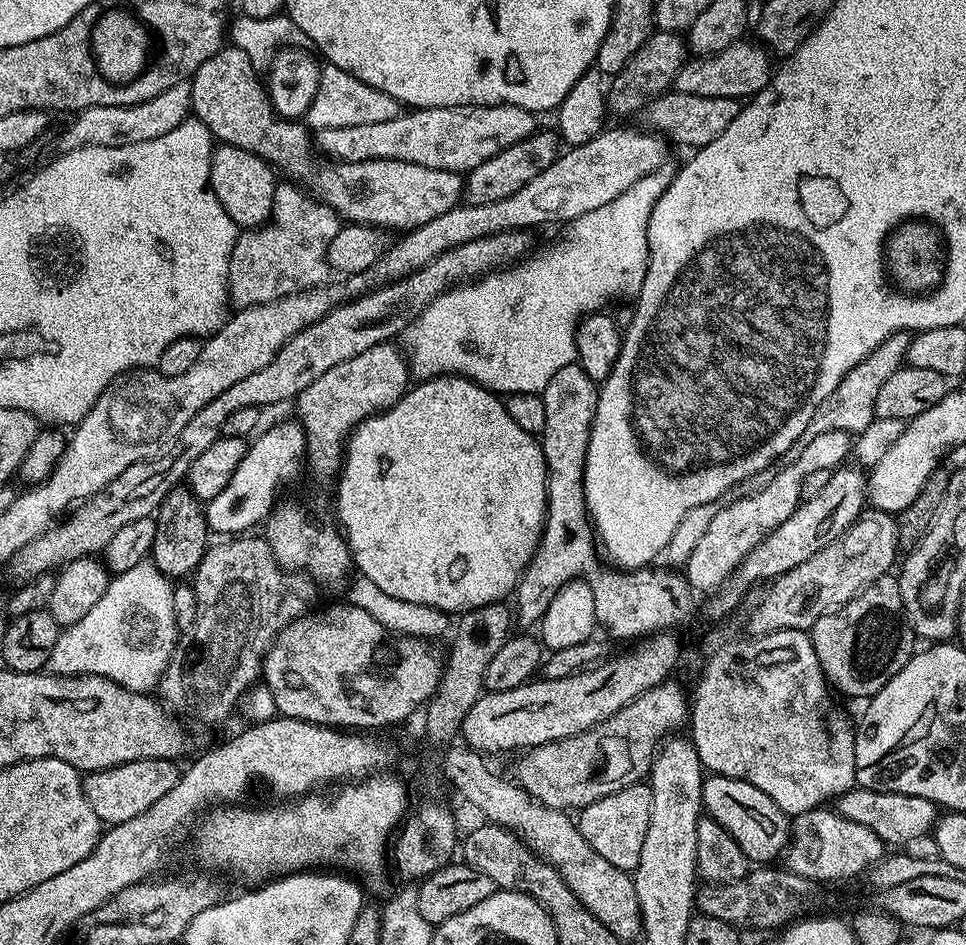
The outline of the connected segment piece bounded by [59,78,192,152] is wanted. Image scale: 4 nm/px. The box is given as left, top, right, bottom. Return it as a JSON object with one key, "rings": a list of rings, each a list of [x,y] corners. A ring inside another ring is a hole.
{"rings":[[[181,78],[174,86],[161,87],[154,98],[146,102],[130,106],[94,106],[75,113],[60,136],[59,149],[69,152],[82,146],[126,146],[150,142],[150,138],[162,138],[162,134],[170,134],[174,126],[189,119],[191,110],[192,86],[187,79]]]}

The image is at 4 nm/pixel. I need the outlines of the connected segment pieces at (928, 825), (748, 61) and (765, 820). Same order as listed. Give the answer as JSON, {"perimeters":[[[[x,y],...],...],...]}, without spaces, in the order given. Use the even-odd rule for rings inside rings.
{"perimeters":[[[[853,786],[848,792],[837,796],[834,810],[842,818],[850,818],[850,822],[858,822],[860,826],[874,830],[874,834],[878,834],[878,838],[888,846],[903,846],[910,842],[910,838],[929,835],[935,829],[938,819],[938,805],[926,798],[897,792],[879,792],[859,786]]],[[[759,42],[746,43],[734,43],[720,53],[697,55],[695,58],[685,59],[676,75],[675,91],[682,94],[698,94],[698,98],[730,98],[731,100],[758,95],[763,88],[771,85],[774,56]]],[[[709,775],[704,781],[702,790],[702,808],[711,819],[716,820],[726,831],[732,833],[742,854],[746,854],[746,858],[753,865],[767,865],[769,862],[775,861],[772,859],[776,855],[777,859],[787,849],[790,839],[790,818],[778,807],[774,798],[762,794],[762,790],[758,790],[758,786],[750,786],[750,782],[742,782],[729,776]]]]}

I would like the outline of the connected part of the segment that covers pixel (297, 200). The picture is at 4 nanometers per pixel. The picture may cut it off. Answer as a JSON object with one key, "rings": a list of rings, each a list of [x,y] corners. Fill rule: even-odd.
{"rings":[[[277,183],[268,221],[258,228],[241,231],[236,237],[236,245],[230,254],[228,298],[237,309],[281,300],[283,296],[292,296],[296,292],[307,292],[309,288],[321,287],[329,279],[328,251],[330,242],[334,242],[334,234],[338,234],[342,226],[342,218],[329,204],[316,199],[311,191],[304,189],[303,192],[299,183],[288,183],[292,184]]]}

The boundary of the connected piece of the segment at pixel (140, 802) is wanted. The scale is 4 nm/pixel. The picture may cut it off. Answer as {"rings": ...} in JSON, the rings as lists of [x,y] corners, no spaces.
{"rings":[[[172,758],[131,760],[113,768],[104,768],[101,772],[87,773],[82,780],[84,793],[90,806],[94,806],[94,814],[98,814],[101,825],[130,822],[130,818],[138,818],[138,814],[150,810],[150,806],[154,806],[162,794],[170,794],[170,790],[174,790],[180,780],[181,769],[176,768],[176,762]]]}

